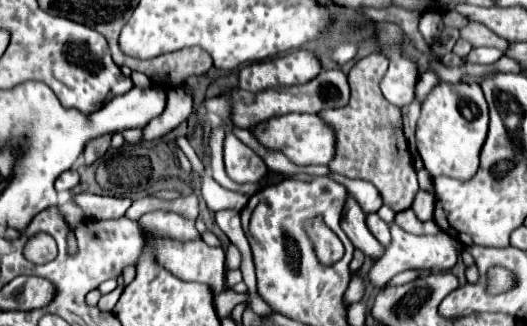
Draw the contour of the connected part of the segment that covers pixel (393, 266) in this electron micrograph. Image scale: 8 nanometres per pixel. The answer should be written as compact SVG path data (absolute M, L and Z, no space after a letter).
M393 222L391 224L391 238L393 238L393 242L385 252L383 262L377 262L367 274L367 280L369 280L371 286L383 288L385 282L389 282L395 274L399 274L403 270L409 270L409 268L449 270L457 262L457 250L455 250L457 242L453 238L449 238L449 234L445 234L445 232L439 232L437 236L417 236L417 234L411 234L411 232L403 230L397 222Z

